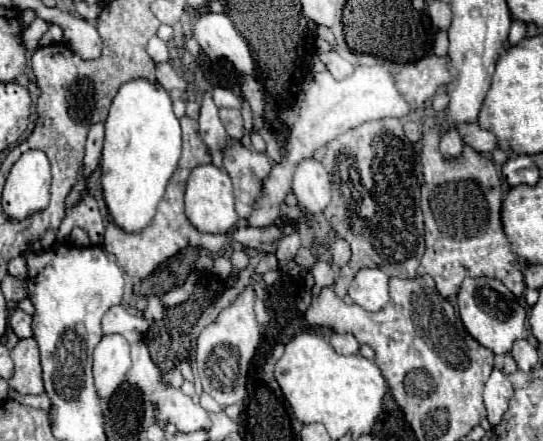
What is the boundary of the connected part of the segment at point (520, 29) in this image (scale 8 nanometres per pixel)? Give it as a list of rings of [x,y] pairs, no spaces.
[[[514,20],[514,22],[512,22],[512,26],[510,26],[510,36],[508,36],[510,44],[514,46],[514,44],[516,44],[516,42],[520,42],[524,36],[526,36],[526,24],[524,24],[524,22],[520,22],[520,20]]]

